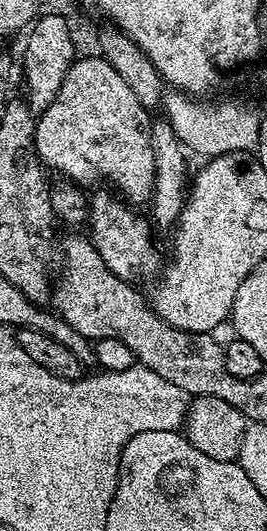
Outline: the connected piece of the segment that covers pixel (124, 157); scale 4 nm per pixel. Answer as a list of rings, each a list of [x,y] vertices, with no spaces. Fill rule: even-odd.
[[[79,56],[71,65],[64,83],[60,83],[60,92],[56,99],[37,118],[34,126],[34,146],[43,166],[51,174],[66,178],[79,187],[86,187],[93,181],[107,181],[127,202],[151,200],[154,192],[153,153],[150,146],[151,114],[136,99],[132,87],[120,79],[120,71],[109,65],[105,57]]]

